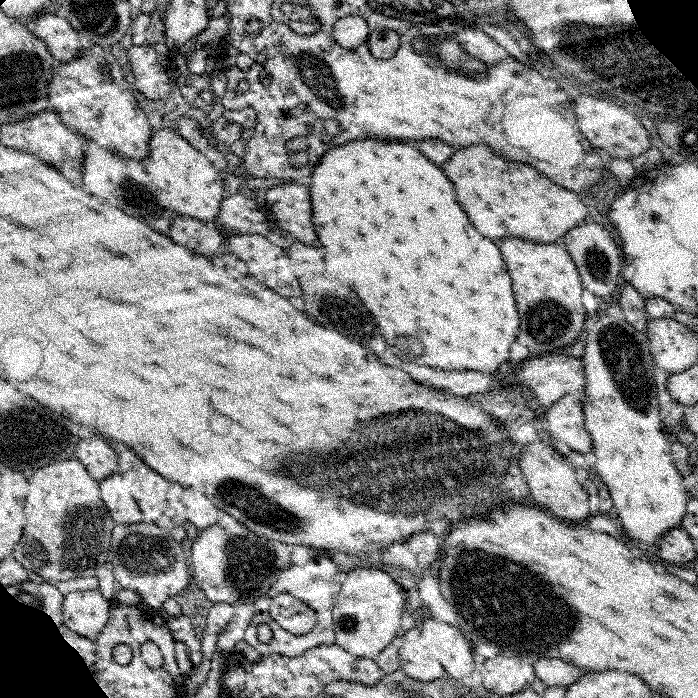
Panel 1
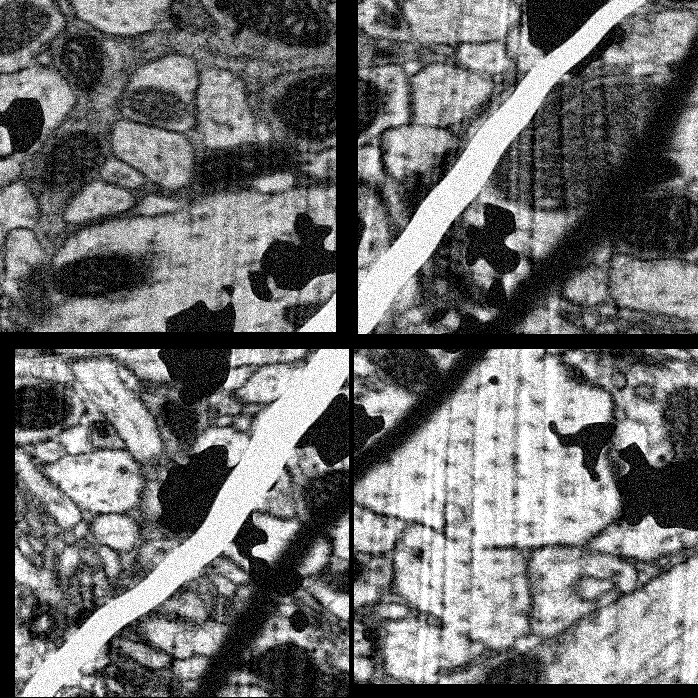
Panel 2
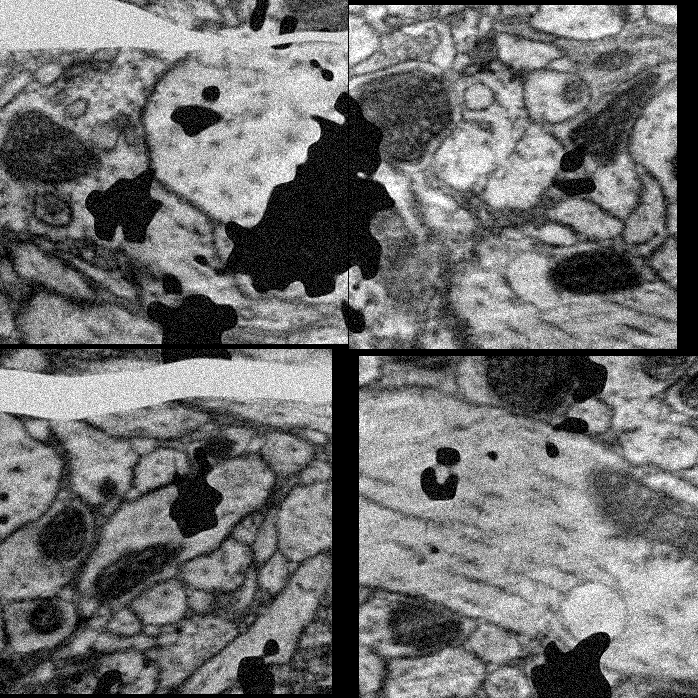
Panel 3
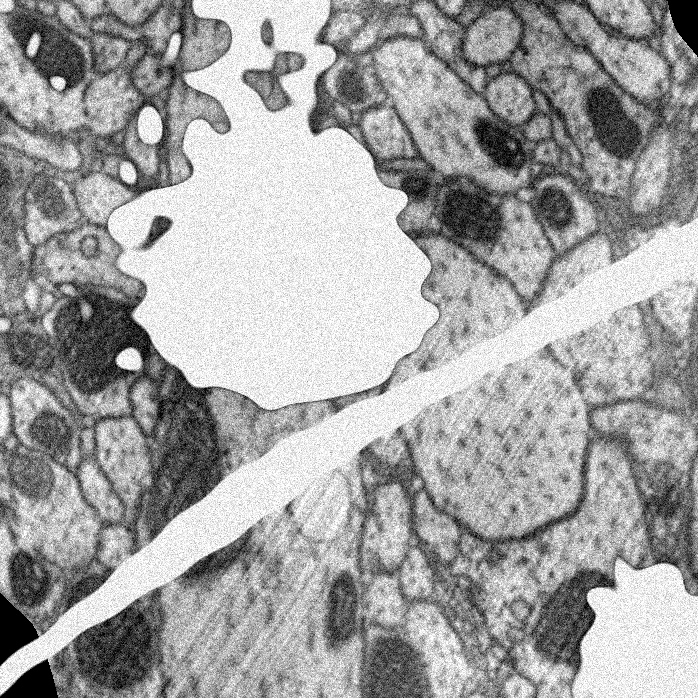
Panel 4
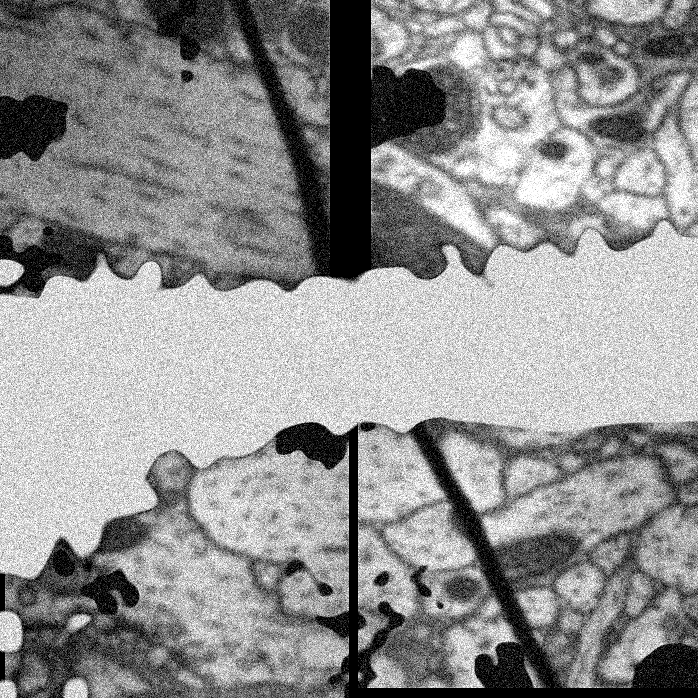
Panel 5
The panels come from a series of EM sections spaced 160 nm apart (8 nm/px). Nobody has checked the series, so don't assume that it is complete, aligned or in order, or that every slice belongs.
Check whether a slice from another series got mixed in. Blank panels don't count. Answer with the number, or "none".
none

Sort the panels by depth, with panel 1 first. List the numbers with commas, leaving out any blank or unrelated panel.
1, 5, 3, 4, 2

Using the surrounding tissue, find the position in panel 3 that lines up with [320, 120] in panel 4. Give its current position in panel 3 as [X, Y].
[182, 411]

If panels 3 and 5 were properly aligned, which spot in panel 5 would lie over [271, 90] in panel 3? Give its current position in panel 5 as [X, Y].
[297, 458]

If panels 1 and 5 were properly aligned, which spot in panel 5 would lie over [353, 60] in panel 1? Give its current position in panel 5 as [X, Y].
[150, 574]

